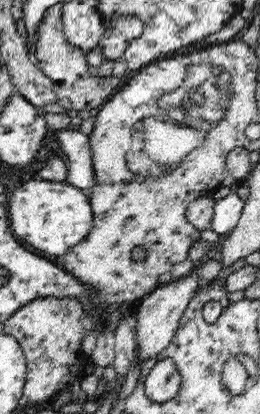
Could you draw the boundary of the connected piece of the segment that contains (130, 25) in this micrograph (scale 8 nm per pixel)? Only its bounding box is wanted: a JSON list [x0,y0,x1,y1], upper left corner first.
[100,16,144,62]

